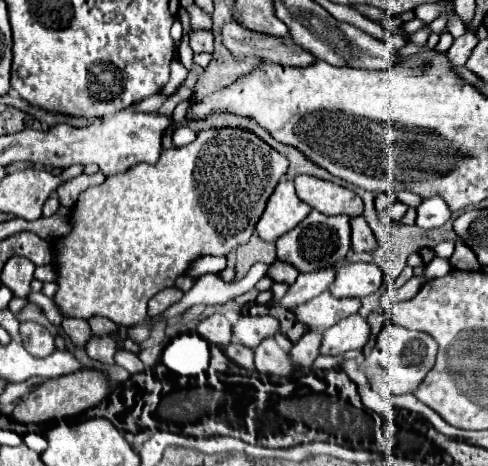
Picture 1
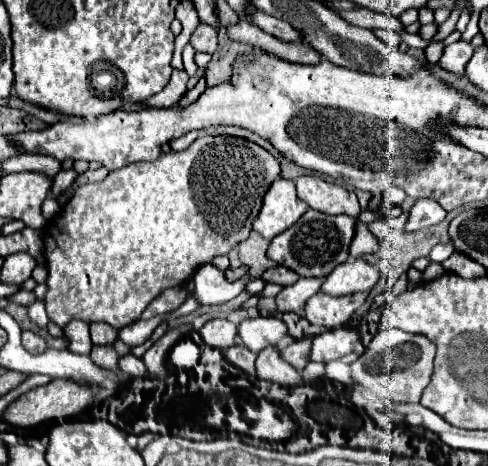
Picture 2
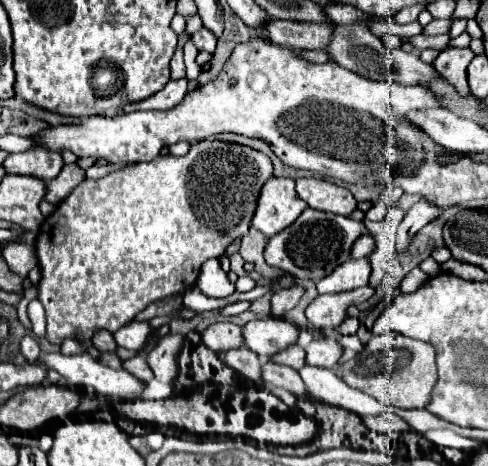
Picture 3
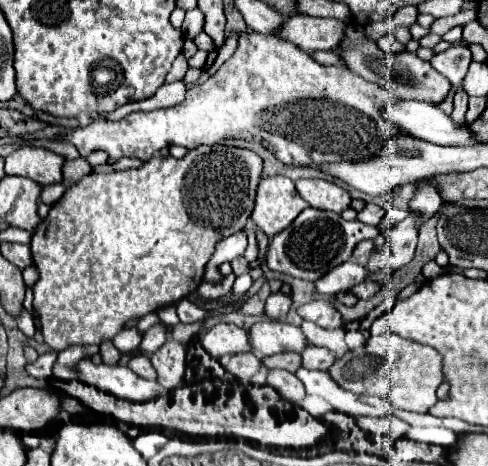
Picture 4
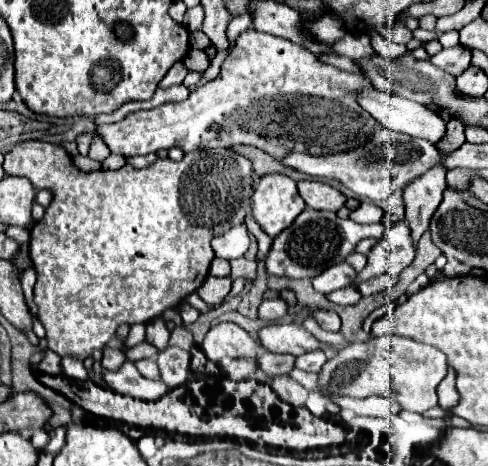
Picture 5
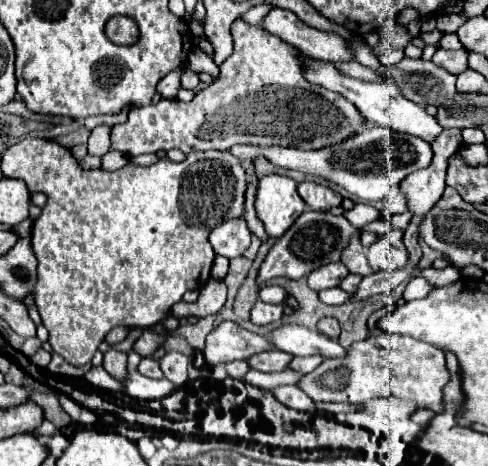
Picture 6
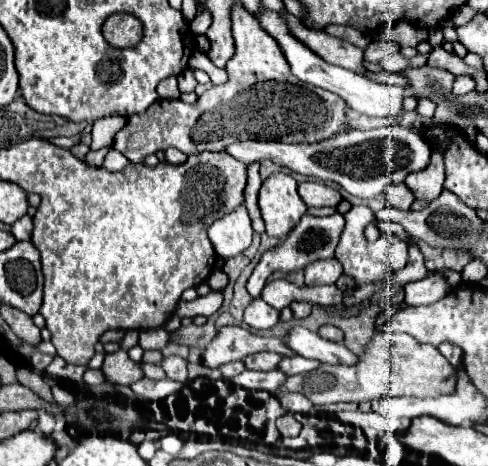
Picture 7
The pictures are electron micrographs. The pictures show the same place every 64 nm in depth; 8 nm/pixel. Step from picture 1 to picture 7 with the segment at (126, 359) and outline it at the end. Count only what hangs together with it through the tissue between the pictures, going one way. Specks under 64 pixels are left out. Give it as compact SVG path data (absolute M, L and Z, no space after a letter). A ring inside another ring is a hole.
M142 364L142 370L144 370L144 376L150 378L150 380L162 380L162 378L166 378L162 366L158 366L158 364Z

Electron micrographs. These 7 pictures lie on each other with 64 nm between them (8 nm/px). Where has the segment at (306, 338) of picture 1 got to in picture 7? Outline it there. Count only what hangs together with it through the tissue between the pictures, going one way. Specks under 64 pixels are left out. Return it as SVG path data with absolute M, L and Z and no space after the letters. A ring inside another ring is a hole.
M258 352L244 360L244 366L248 370L276 370L276 364L282 360L282 356L276 356L272 352Z

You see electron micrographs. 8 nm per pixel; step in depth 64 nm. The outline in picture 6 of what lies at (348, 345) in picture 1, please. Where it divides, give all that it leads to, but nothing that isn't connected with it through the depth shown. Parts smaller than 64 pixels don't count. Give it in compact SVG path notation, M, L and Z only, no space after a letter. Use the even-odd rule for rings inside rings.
M294 356L294 358L292 358L292 362L288 364L288 368L290 368L290 370L296 370L296 372L306 374L306 372L312 372L314 368L318 368L318 366L322 364L322 360L324 360L324 358L320 358L320 356L306 356L306 358Z

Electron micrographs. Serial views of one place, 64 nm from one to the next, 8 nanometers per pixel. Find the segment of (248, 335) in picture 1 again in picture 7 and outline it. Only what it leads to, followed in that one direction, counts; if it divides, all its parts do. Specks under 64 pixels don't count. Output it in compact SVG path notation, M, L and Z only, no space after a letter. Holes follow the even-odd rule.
M302 326L290 330L286 344L296 354L324 362L324 364L358 364L358 356L354 352L350 352L344 344L324 340L318 334L310 332Z

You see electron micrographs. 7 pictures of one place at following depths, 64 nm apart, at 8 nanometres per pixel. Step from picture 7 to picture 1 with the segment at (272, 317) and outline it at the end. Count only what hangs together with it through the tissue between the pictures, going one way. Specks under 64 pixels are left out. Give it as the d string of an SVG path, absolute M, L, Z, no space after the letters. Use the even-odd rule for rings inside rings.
M328 268L328 272L312 272L308 276L300 274L296 278L296 282L288 286L288 292L280 300L280 306L294 310L296 306L300 306L300 304L312 300L314 296L318 296L320 292L328 290L328 284L332 284L334 272L336 272L336 268Z

